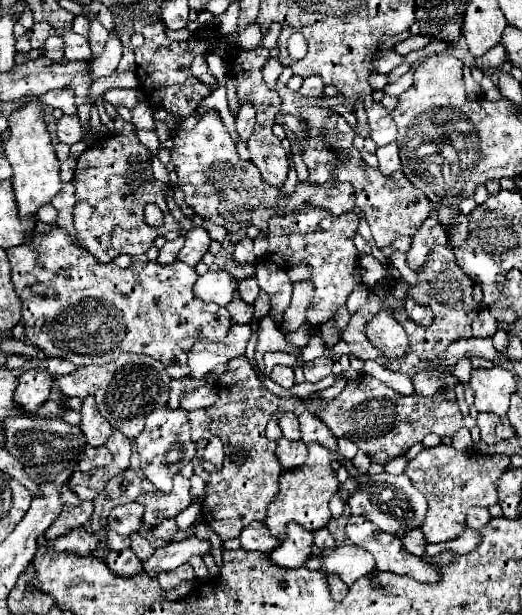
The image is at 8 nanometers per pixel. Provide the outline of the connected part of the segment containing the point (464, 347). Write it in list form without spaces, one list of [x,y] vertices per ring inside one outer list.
[[[469,338],[469,340],[457,340],[445,350],[445,362],[449,362],[449,368],[457,364],[461,358],[471,358],[471,356],[481,356],[491,362],[499,360],[499,352],[493,348],[491,338]]]

